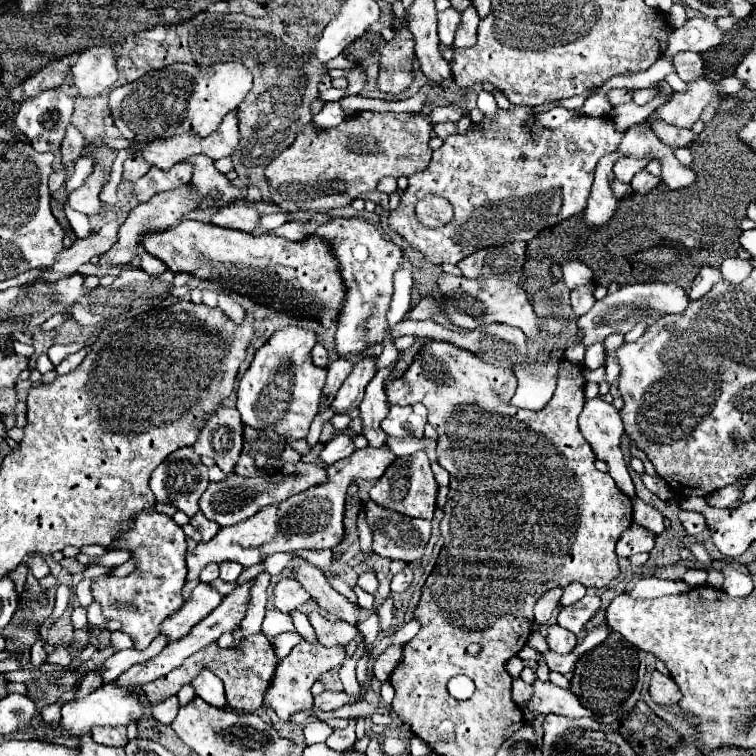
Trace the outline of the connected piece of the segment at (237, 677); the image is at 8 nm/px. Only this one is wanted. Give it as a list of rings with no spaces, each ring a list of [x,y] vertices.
[[[254,634],[254,636],[246,636],[244,642],[240,642],[236,648],[220,648],[218,644],[212,644],[196,654],[192,654],[192,658],[188,658],[182,666],[178,666],[172,674],[148,684],[146,694],[148,700],[158,704],[164,698],[178,694],[178,690],[184,684],[190,684],[196,674],[200,674],[202,668],[212,670],[226,688],[226,702],[232,710],[240,710],[240,712],[256,712],[264,702],[264,694],[272,682],[274,676],[274,666],[276,666],[276,658],[274,658],[274,648],[270,644],[270,640],[264,634]]]

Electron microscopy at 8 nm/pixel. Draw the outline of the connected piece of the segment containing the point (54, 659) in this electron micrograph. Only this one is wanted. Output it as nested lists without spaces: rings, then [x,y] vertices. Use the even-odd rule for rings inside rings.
[[[72,643],[65,647],[58,647],[57,650],[55,650],[53,653],[47,654],[44,662],[58,664],[61,666],[69,666],[71,662],[71,657],[70,657],[71,647]]]

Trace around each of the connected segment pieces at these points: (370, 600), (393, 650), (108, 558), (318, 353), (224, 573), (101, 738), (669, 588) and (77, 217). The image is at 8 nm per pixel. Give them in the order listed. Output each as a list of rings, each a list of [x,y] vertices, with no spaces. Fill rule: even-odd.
[[[354,586],[352,588],[354,590],[354,594],[356,594],[356,598],[358,598],[358,604],[360,604],[361,608],[364,609],[372,609],[374,606],[374,596],[372,594],[368,594],[368,592],[364,592],[360,586]]]
[[[386,646],[386,650],[375,661],[373,675],[382,682],[390,680],[390,674],[400,664],[400,658],[402,658],[402,646]]]
[[[108,550],[104,556],[98,558],[96,564],[100,566],[120,566],[130,558],[130,550]]]
[[[316,344],[316,346],[312,348],[312,362],[314,362],[316,366],[320,366],[320,368],[326,366],[326,362],[328,362],[328,352],[326,352],[326,348],[324,348],[322,344]]]
[[[222,562],[220,564],[220,578],[224,580],[224,582],[236,582],[238,580],[238,576],[242,574],[242,566],[238,564],[238,562]]]
[[[96,726],[92,728],[92,740],[104,746],[126,746],[126,728],[124,726]]]
[[[642,578],[634,584],[632,590],[628,590],[626,594],[636,596],[636,598],[656,598],[656,596],[664,596],[664,594],[682,594],[688,592],[692,586],[686,584],[684,580],[672,582],[672,580],[660,580],[660,578]]]
[[[64,202],[64,210],[66,210],[66,218],[68,218],[74,234],[76,234],[78,238],[90,236],[90,220],[88,220],[88,216],[82,216],[80,212],[72,210],[72,208],[68,206],[68,202]]]

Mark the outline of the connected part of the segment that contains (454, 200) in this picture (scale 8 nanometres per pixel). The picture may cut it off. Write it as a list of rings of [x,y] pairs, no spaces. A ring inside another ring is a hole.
[[[512,106],[510,110],[498,110],[498,122],[490,124],[488,120],[484,120],[482,130],[472,126],[468,134],[450,136],[448,140],[444,140],[444,146],[432,154],[428,168],[410,176],[408,188],[398,208],[390,214],[388,224],[434,264],[458,264],[462,258],[488,246],[520,240],[530,242],[546,226],[550,228],[584,210],[598,158],[614,152],[622,136],[624,132],[618,132],[614,128],[614,122],[606,118],[572,116],[560,128],[542,130],[536,124],[536,112],[532,112],[532,108],[528,106]],[[428,194],[446,198],[454,208],[452,220],[442,228],[426,228],[416,218],[416,202],[420,198],[426,198]]]

